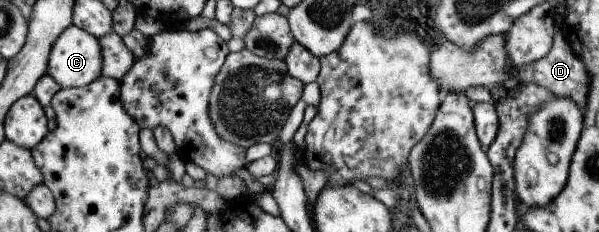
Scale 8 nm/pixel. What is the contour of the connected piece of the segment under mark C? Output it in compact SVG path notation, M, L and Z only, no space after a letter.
M70 25L52 43L52 48L47 58L45 74L59 88L71 89L86 86L88 83L92 83L94 79L98 79L100 77L100 67L102 67L102 53L100 53L98 39L92 37L86 31Z

